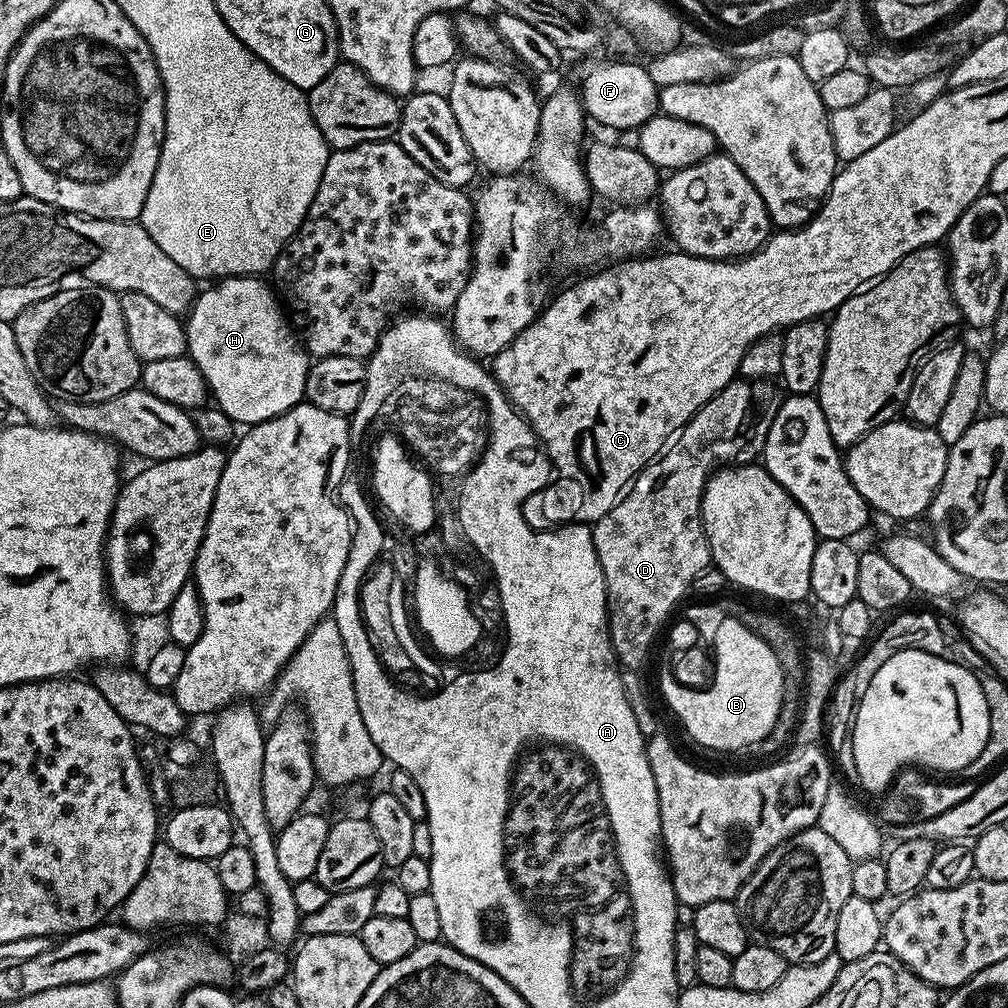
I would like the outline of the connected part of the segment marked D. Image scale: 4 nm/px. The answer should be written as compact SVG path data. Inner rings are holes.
M737 378L717 396L711 396L688 419L667 451L647 464L615 506L591 525L594 550L606 582L608 633L612 635L616 659L625 669L640 670L636 668L647 662L648 651L656 640L656 631L664 623L669 623L668 615L672 607L684 595L689 595L694 578L708 571L712 564L712 551L708 549L708 539L700 517L704 487L717 468L732 466L737 462L752 462L763 453L766 434L782 403L782 396L776 393L774 385L772 382L751 384L743 378Z

